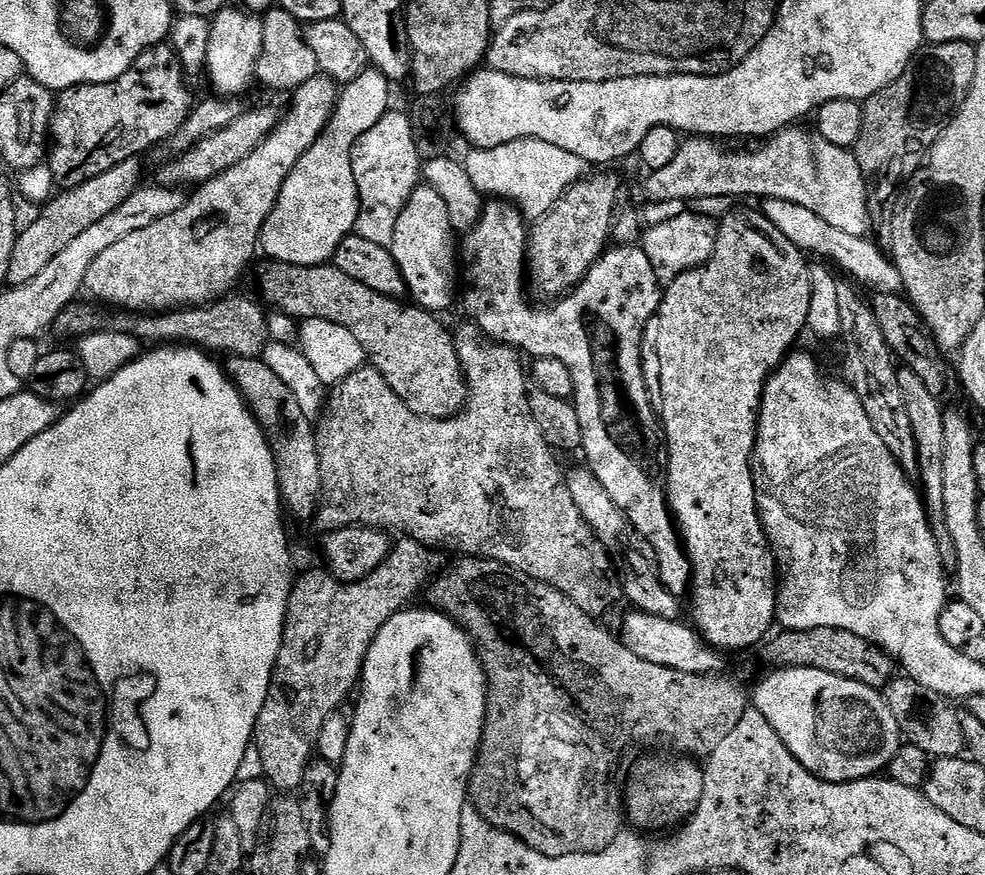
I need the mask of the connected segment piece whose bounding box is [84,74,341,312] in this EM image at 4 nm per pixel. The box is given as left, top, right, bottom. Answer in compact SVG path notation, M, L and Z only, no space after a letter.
M323 74L310 78L310 82L291 93L292 105L288 108L288 116L280 123L265 140L250 154L250 158L242 158L238 166L230 166L213 180L206 181L195 189L193 196L185 199L184 205L174 214L166 214L166 218L158 218L158 222L146 226L146 230L134 230L122 238L115 246L102 250L98 258L90 265L86 274L84 287L87 295L92 295L93 301L104 304L117 304L120 310L151 310L152 312L167 312L180 308L199 308L205 304L215 304L217 300L225 299L233 291L232 288L240 280L240 275L248 268L252 255L257 254L260 243L260 232L267 216L274 210L278 202L279 192L286 182L287 176L298 160L322 134L324 127L331 120L339 102L341 89L336 81Z

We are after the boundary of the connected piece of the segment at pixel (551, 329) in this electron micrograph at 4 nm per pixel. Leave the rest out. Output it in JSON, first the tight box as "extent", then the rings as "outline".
{"extent":[458,198,690,593],"outline":[[[492,198],[481,207],[479,222],[475,228],[468,229],[458,252],[462,265],[462,304],[464,300],[467,319],[489,340],[509,344],[528,358],[558,358],[558,362],[565,364],[566,370],[574,374],[574,403],[578,410],[578,422],[582,422],[582,452],[588,455],[587,467],[592,469],[598,482],[606,486],[606,494],[610,494],[610,498],[614,498],[624,511],[629,525],[635,531],[637,528],[652,547],[651,555],[661,580],[670,585],[673,593],[683,593],[690,561],[672,509],[668,507],[662,424],[654,407],[653,393],[652,396],[648,393],[648,380],[644,377],[644,331],[658,310],[662,295],[662,285],[654,274],[654,266],[650,266],[650,258],[646,258],[643,247],[631,244],[609,247],[584,279],[553,303],[556,304],[553,308],[531,308],[524,297],[529,231],[524,213],[515,204]]]}

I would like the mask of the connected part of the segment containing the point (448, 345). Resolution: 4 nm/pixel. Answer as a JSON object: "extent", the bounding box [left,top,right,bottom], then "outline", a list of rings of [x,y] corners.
{"extent":[259,262,468,420],"outline":[[[268,262],[266,264],[268,265],[260,272],[261,294],[259,293],[259,295],[269,309],[290,315],[299,322],[308,319],[325,319],[326,322],[336,323],[338,326],[350,330],[350,333],[354,334],[354,337],[361,343],[364,355],[370,361],[371,367],[378,369],[382,374],[382,378],[386,378],[386,382],[394,390],[394,394],[398,394],[398,398],[402,398],[402,402],[406,402],[406,406],[410,406],[410,410],[414,410],[414,414],[425,416],[426,418],[434,418],[435,420],[447,420],[449,416],[457,415],[460,409],[463,408],[465,402],[468,400],[468,381],[464,379],[464,367],[456,349],[453,333],[450,331],[450,328],[448,332],[447,326],[440,321],[441,317],[439,315],[433,314],[427,309],[417,306],[415,303],[407,302],[408,304],[403,304],[405,302],[403,299],[387,296],[386,294],[378,294],[378,290],[370,290],[370,286],[362,286],[362,282],[354,282],[354,278],[349,278],[347,274],[342,274],[342,270],[338,270],[336,265],[331,262],[310,266],[290,265],[279,262]]]}

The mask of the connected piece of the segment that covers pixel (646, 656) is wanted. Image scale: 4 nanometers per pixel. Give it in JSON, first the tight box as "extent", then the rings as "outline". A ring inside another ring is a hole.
{"extent":[622,610,721,676],"outline":[[[635,610],[624,620],[624,633],[622,639],[638,658],[646,662],[654,662],[658,666],[673,668],[679,672],[689,672],[695,676],[707,676],[715,673],[720,664],[721,653],[711,644],[704,643],[704,637],[680,620],[667,620],[666,618],[654,618],[654,614],[646,614]],[[688,627],[688,628],[687,628]]]}

